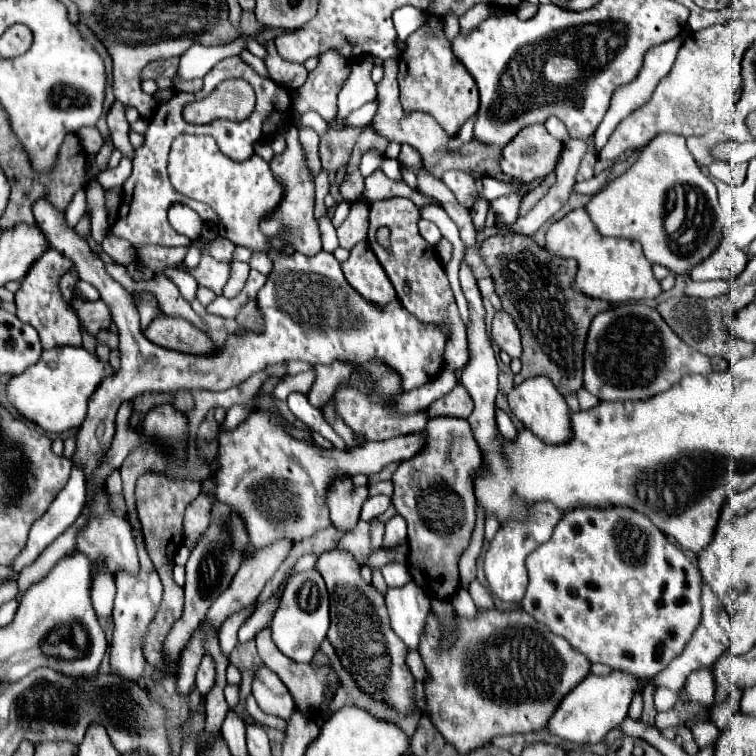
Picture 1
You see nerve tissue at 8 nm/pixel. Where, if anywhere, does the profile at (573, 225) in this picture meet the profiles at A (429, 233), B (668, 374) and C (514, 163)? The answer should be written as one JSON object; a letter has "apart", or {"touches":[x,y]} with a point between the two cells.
{"A":"apart","B":{"touches":[628,302]},"C":"apart"}

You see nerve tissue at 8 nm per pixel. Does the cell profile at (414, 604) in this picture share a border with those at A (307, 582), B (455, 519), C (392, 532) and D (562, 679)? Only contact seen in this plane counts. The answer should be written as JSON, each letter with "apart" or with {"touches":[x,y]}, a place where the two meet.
{"A":"apart","B":{"touches":[421,589]},"C":"apart","D":{"touches":[423,629]}}

